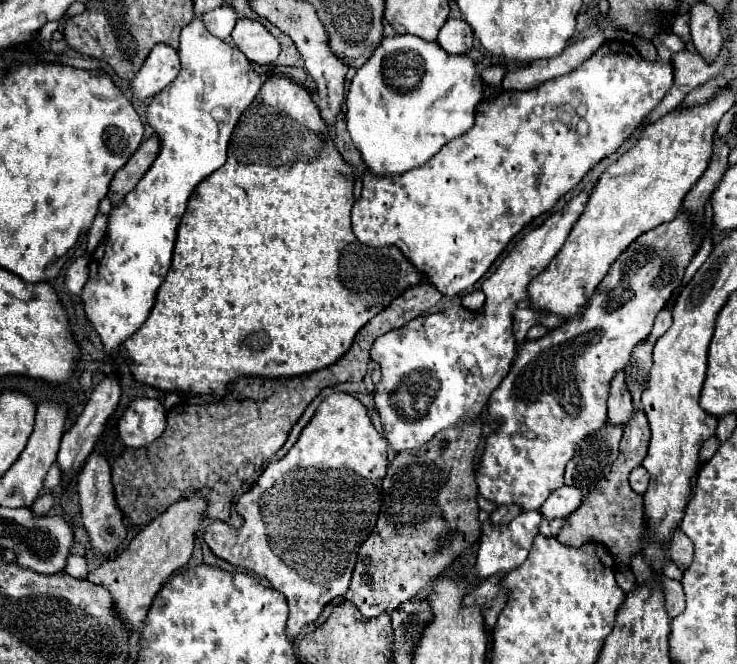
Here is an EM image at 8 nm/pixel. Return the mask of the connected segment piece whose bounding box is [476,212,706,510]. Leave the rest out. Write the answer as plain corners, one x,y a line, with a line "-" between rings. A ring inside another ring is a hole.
682,212
672,222
644,232
618,256
596,294
576,316
544,338
528,340
522,346
508,376
492,392
488,404
490,416
498,420
498,430
488,436
480,468
476,470
478,490
486,500
496,502
498,506
516,502
524,510
538,510
554,490
564,486
564,468
574,456
576,444
588,434
598,432
598,428
606,422
606,400
612,376
616,370
626,368
634,346
650,334
656,314
662,306
666,306
672,290
680,286
684,270
700,250
704,238
706,224
694,232
694,228
690,228
690,220
686,220

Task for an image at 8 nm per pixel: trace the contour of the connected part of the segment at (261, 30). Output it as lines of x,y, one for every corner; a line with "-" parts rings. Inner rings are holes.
240,18
236,22
236,28
232,30
234,46
248,56
252,64
268,66
272,64
280,54
278,40
266,30
266,26
258,20

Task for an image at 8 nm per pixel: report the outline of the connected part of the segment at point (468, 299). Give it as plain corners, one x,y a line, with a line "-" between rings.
474,290
470,294
466,294
462,298
462,304
468,308
468,310
480,310
484,306
484,292
480,290

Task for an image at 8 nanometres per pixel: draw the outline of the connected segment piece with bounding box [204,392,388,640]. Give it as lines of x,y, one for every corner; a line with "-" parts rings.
334,392
322,400
290,452
282,460
270,462
250,492
240,496
236,512
244,518
242,528
234,530
224,522
206,526
204,540
214,556
266,578
274,590
284,594
290,612
290,628
286,628
290,640
300,634
304,624
314,622
326,604
346,594
358,550
378,520
378,492
388,468
386,448
386,440
372,426
362,402
350,394

